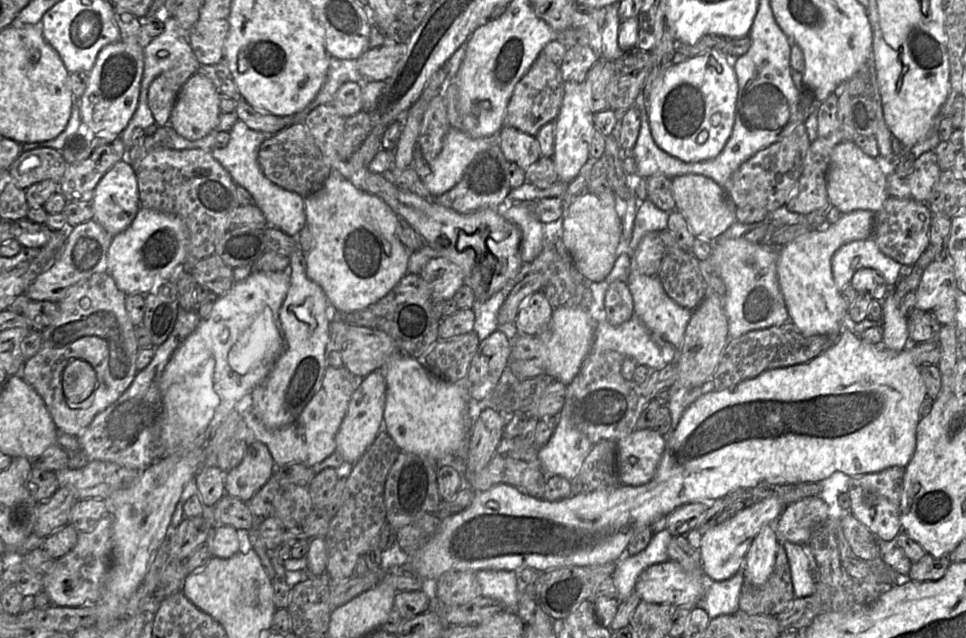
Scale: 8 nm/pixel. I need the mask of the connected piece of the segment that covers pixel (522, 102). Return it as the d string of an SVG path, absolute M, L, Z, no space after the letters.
M541 53L517 83L506 108L504 125L535 136L543 125L557 118L564 92L565 81L559 63Z

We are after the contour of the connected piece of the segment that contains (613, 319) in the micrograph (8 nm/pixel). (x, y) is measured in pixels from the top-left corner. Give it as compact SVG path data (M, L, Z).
M616 280L605 294L605 319L611 325L620 325L634 314L634 305L627 282Z

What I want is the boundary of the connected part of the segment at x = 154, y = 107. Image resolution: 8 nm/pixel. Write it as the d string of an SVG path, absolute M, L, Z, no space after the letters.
M192 60L161 73L151 82L148 88L148 106L159 127L169 124L179 91L185 82L198 72L200 66L198 60Z

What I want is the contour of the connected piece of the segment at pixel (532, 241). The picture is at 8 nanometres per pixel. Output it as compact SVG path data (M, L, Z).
M505 201L496 210L520 228L521 259L523 263L532 262L542 252L544 239L544 224L535 216L534 201Z

